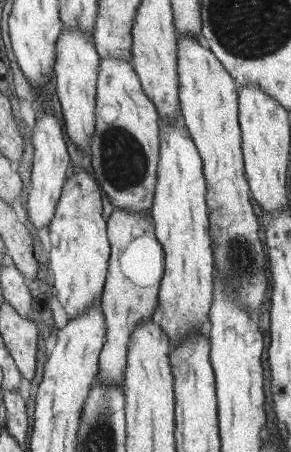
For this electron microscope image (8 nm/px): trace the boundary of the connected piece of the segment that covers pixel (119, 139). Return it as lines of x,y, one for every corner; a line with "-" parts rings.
100,58
97,77
97,101
95,102
94,134
90,139
91,169
95,179
99,179
99,187
103,188
113,209
123,210
135,214
147,213
150,217
150,209
153,206
154,191
157,185
157,153
160,133
157,133
157,112
151,99
147,97
138,75
123,60

